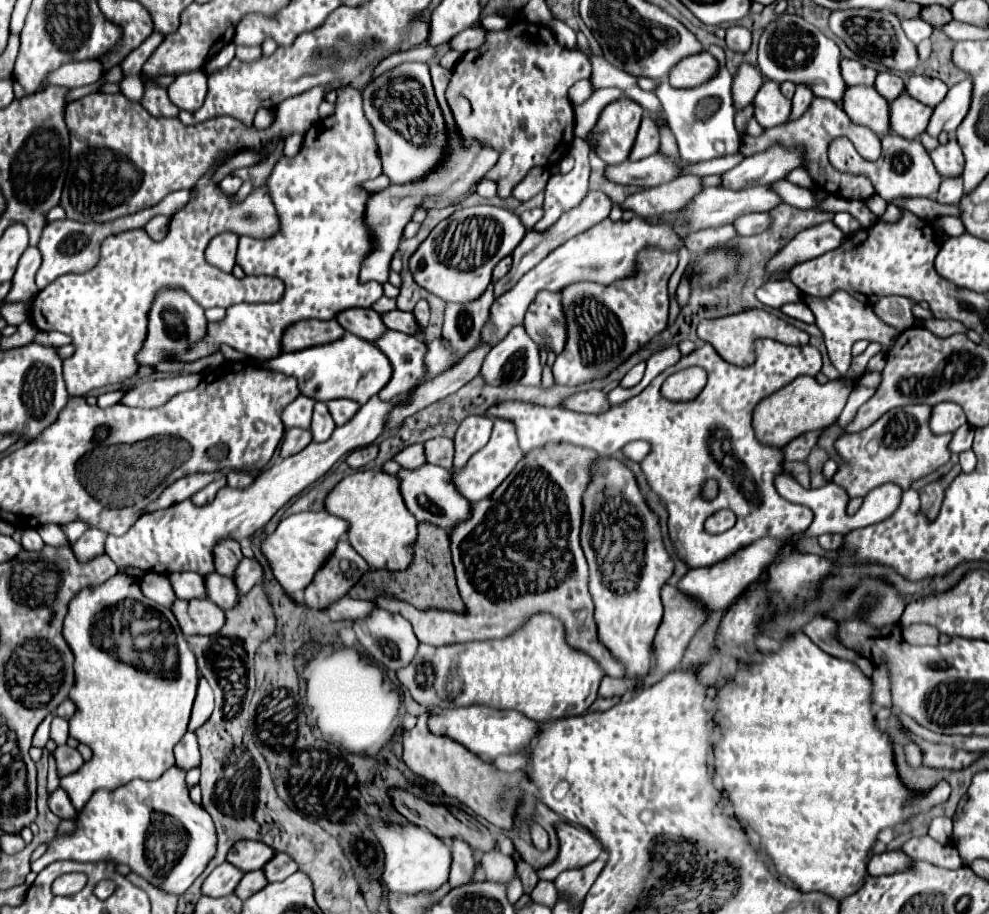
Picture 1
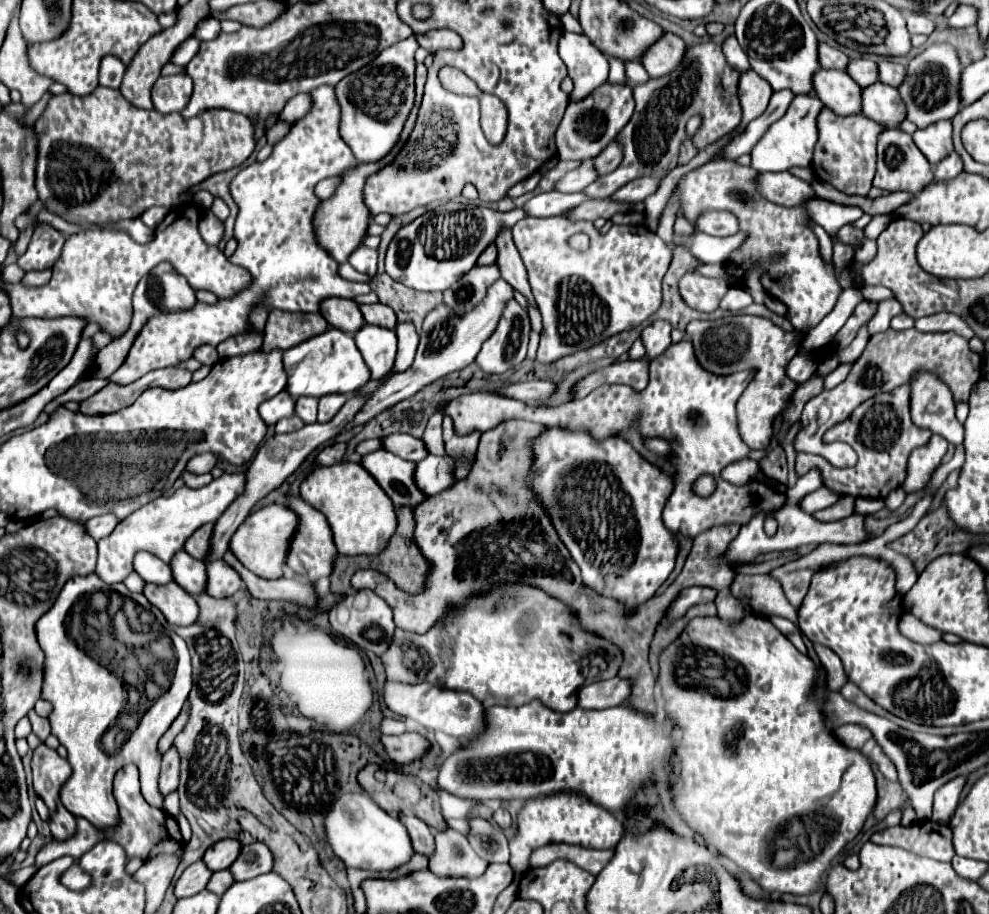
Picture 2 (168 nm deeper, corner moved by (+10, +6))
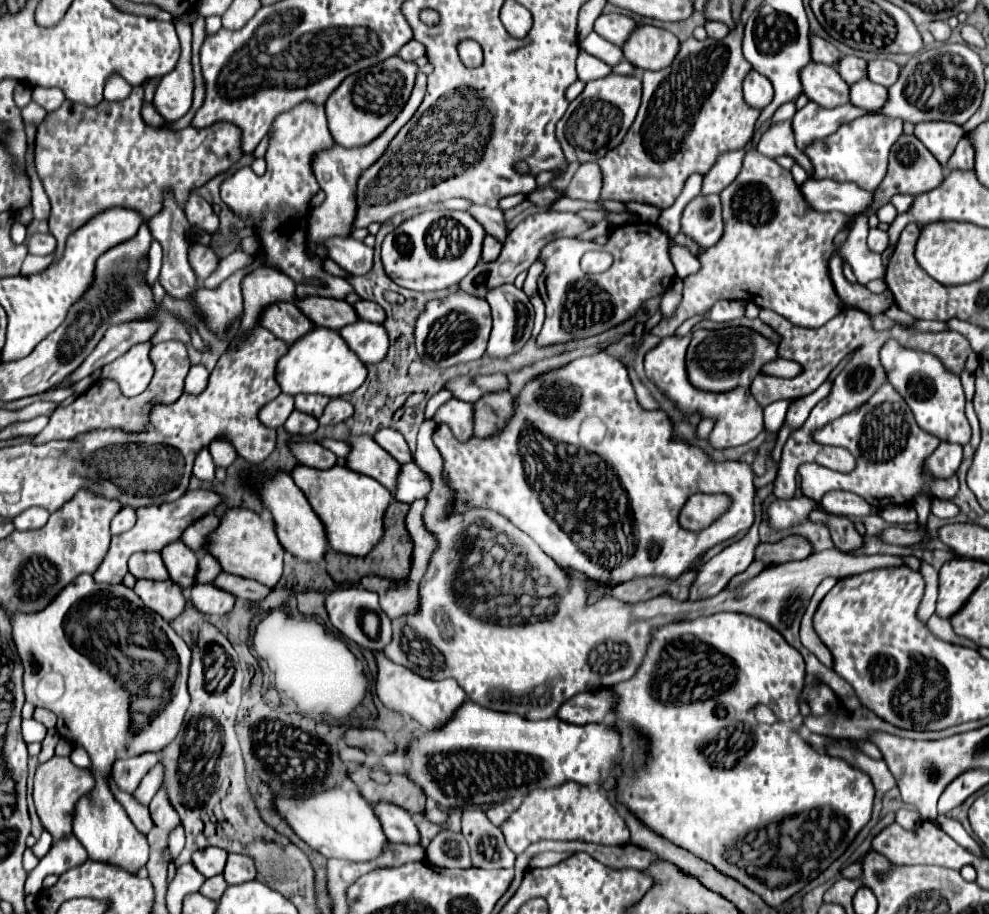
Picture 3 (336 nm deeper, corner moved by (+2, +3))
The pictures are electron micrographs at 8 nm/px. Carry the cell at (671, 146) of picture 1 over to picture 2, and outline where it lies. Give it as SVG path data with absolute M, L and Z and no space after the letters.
M715 41L689 45L683 55L683 61L675 71L659 79L649 79L647 83L635 85L633 95L637 107L629 123L615 139L623 149L623 163L611 175L597 177L595 183L585 189L585 193L593 199L605 199L633 179L665 177L671 169L677 167L679 147L687 139L685 125L693 115L699 115L703 119L701 127L693 137L693 145L699 151L735 131L741 123L737 83L739 71L727 63L721 45L717 45Z

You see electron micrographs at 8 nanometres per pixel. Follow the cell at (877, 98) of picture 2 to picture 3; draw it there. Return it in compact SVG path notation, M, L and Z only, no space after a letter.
M859 80L851 84L851 104L867 110L869 114L875 114L875 110L879 110L883 102L887 102L885 86L877 86L869 80Z

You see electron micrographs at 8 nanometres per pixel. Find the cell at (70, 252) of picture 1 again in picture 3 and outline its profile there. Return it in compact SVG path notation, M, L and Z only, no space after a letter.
M33 234L29 240L29 254L47 256L55 252L55 238L51 234Z

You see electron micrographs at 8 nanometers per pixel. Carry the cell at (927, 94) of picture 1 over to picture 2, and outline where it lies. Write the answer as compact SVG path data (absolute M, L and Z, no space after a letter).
M881 61L879 63L879 81L891 87L899 87L899 81L903 81L905 75L905 67L899 63L891 63L891 61Z

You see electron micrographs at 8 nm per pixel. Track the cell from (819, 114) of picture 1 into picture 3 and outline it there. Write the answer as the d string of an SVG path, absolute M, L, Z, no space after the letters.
M865 114L839 126L839 130L831 134L831 138L811 144L805 152L815 166L815 178L855 182L857 186L863 186L863 190L875 190L887 172L889 150L901 134L903 120L887 118L883 114Z

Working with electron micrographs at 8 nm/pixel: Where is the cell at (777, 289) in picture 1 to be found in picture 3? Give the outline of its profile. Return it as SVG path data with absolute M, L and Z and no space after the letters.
M721 300L717 302L711 312L709 318L715 322L727 322L727 320L735 320L735 318L743 318L745 316L745 302L739 300Z

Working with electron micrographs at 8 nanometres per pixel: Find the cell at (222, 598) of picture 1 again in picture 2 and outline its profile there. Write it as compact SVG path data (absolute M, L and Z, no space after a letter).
M179 551L171 563L169 563L171 571L173 571L173 579L175 583L179 583L187 593L191 595L199 595L203 593L205 581L207 581L207 573L205 573L205 563L193 559L191 555L187 555L185 551Z

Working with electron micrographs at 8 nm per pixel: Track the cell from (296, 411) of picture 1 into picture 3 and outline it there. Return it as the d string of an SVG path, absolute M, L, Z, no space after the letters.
M279 394L273 402L265 404L259 412L259 420L269 426L269 428L279 428L285 424L285 420L289 418L289 414L295 410L293 406L293 396L287 394Z

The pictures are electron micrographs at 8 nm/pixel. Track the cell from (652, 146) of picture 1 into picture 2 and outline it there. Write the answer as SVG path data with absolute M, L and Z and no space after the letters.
M615 141L593 159L593 167L595 167L597 175L607 175L607 173L615 171L615 167L619 167L619 163L621 163L621 151Z

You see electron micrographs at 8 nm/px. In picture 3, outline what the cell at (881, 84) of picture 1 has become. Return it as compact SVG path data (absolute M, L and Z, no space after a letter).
M843 56L839 60L839 74L845 82L859 82L859 78L867 78L867 60L859 56Z

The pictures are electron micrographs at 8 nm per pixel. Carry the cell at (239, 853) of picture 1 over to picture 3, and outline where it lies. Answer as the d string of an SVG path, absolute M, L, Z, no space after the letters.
M203 848L193 854L193 864L207 878L223 874L227 864L227 852L223 848Z

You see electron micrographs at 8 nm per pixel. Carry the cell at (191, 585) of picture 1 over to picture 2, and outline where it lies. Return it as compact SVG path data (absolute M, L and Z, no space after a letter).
M139 551L133 559L133 571L139 573L139 577L147 583L169 583L171 577L171 567L167 563L163 563L159 557L147 553L147 551Z

